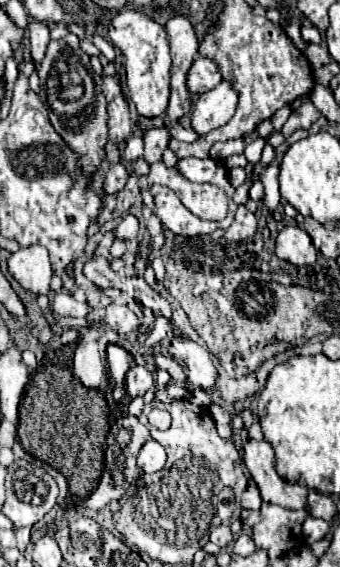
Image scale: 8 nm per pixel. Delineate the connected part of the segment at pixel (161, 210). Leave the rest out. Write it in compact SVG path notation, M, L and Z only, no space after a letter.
M150 186L148 190L142 190L142 198L144 204L162 220L162 224L172 230L174 234L182 234L182 236L198 236L198 234L212 234L216 228L228 228L234 220L236 214L236 204L232 200L234 188L228 190L228 198L230 198L230 212L228 218L222 222L206 222L200 220L198 216L194 216L180 200L178 196L166 188L166 186Z

